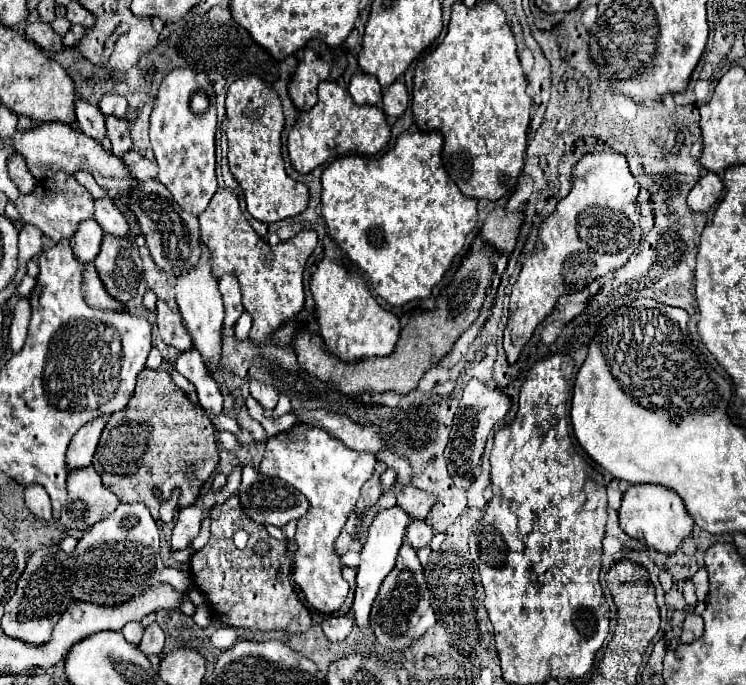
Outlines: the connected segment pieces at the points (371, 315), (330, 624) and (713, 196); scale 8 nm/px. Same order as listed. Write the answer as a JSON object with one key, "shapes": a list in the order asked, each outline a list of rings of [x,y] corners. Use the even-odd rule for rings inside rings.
{"shapes":[[[[323,258],[311,276],[309,288],[315,300],[319,332],[331,354],[351,362],[371,356],[389,356],[393,352],[395,340],[399,340],[401,332],[399,320],[395,314],[383,310],[377,304],[359,272],[337,264],[335,260]]],[[[327,616],[323,618],[321,622],[321,628],[323,628],[323,634],[331,640],[331,642],[341,642],[349,636],[351,632],[351,626],[353,626],[353,620],[347,618],[347,616]]],[[[707,172],[691,188],[691,192],[687,196],[687,206],[693,212],[707,212],[717,202],[717,198],[721,196],[721,190],[723,190],[721,178],[717,174],[713,174],[713,172]]]]}

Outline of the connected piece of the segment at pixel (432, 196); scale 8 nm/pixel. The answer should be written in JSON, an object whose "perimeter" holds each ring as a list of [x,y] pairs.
{"perimeter":[[[403,132],[397,144],[379,160],[365,160],[361,156],[345,156],[331,162],[321,176],[321,206],[329,236],[347,252],[371,280],[377,296],[393,306],[409,300],[427,298],[431,288],[449,270],[451,260],[465,244],[465,236],[477,224],[477,202],[463,196],[441,164],[443,136],[433,132]]]}

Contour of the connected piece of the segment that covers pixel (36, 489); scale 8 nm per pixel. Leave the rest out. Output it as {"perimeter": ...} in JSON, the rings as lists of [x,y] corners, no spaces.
{"perimeter":[[[27,486],[25,488],[25,506],[43,520],[51,520],[51,500],[43,486]]]}

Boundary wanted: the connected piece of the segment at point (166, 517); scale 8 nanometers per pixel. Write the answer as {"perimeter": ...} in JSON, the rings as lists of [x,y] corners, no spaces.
{"perimeter":[[[175,492],[175,494],[173,494],[173,496],[169,500],[166,500],[161,504],[159,513],[160,513],[160,519],[163,522],[168,523],[173,520],[178,498],[179,498],[179,494]]]}

